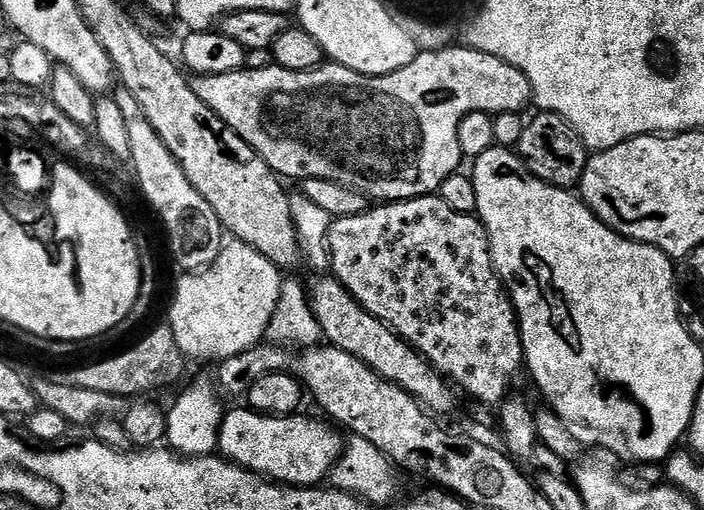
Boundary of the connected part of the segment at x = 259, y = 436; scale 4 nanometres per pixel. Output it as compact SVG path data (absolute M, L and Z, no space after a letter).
M247 406L233 412L231 409L225 413L220 427L219 455L240 468L258 473L269 482L293 488L323 485L343 456L346 440L331 423L304 415L264 416Z

